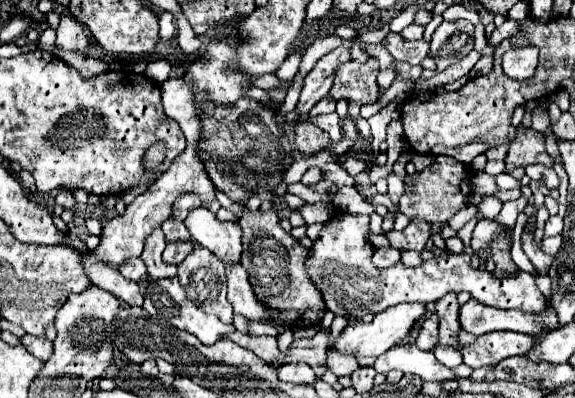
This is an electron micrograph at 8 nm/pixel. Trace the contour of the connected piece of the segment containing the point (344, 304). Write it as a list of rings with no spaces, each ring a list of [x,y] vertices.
[[[335,216],[321,228],[313,248],[309,250],[309,260],[305,260],[309,280],[317,284],[327,310],[331,310],[335,316],[359,320],[367,312],[379,314],[399,302],[435,302],[449,292],[469,292],[471,298],[479,300],[481,304],[491,304],[491,307],[499,309],[543,312],[547,308],[547,300],[539,292],[531,274],[517,272],[517,276],[511,280],[497,280],[485,268],[471,268],[471,258],[467,254],[433,256],[419,266],[405,266],[403,262],[397,262],[391,268],[379,270],[371,260],[375,248],[369,234],[369,216]]]

